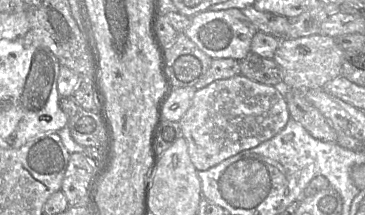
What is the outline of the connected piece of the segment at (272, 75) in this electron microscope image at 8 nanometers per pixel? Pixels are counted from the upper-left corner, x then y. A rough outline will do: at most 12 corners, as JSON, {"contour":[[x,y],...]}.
{"contour":[[249,53],[239,61],[241,75],[282,86],[274,59]]}

